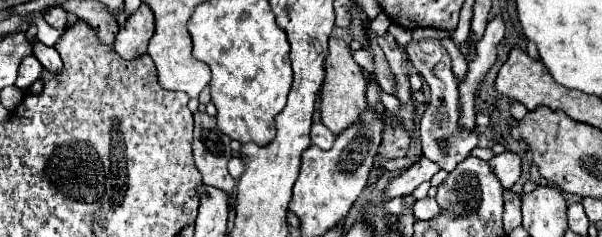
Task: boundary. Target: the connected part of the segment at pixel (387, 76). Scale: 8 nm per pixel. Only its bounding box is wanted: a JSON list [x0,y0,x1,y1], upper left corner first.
[368,33,394,95]

